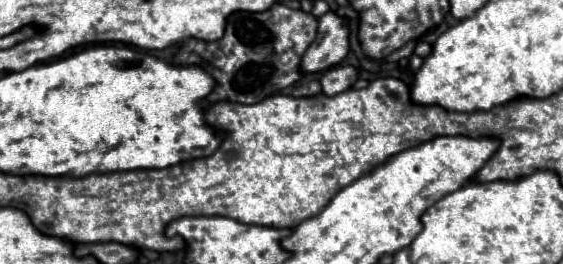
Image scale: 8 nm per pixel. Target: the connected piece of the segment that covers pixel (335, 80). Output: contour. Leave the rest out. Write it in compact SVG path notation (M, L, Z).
M338 65L338 67L332 67L328 71L322 73L320 77L320 83L322 83L322 91L326 95L336 95L336 93L342 93L346 89L350 89L358 79L358 69L352 67L352 65Z

